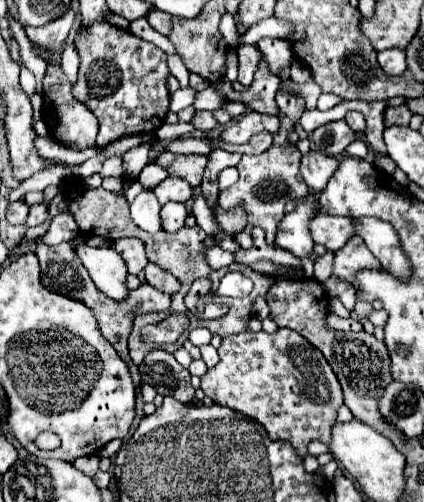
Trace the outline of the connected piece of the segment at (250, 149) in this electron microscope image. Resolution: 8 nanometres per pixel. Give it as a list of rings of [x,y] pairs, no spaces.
[[[260,132],[260,134],[252,136],[252,140],[248,140],[248,144],[244,144],[244,146],[220,144],[220,148],[228,150],[228,152],[238,152],[238,154],[254,156],[254,154],[262,154],[264,150],[268,150],[268,146],[270,146],[270,144],[272,144],[272,136],[268,136],[268,132]]]

